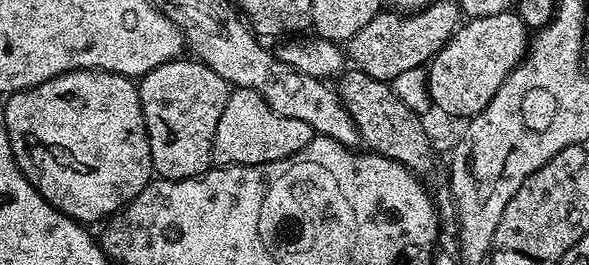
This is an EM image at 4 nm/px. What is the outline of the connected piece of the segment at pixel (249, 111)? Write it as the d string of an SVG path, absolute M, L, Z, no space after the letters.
M235 88L229 102L225 102L221 122L217 122L211 159L219 166L264 164L302 152L312 138L311 127L305 122L297 122L297 118L285 118L274 112L259 92L251 88Z

